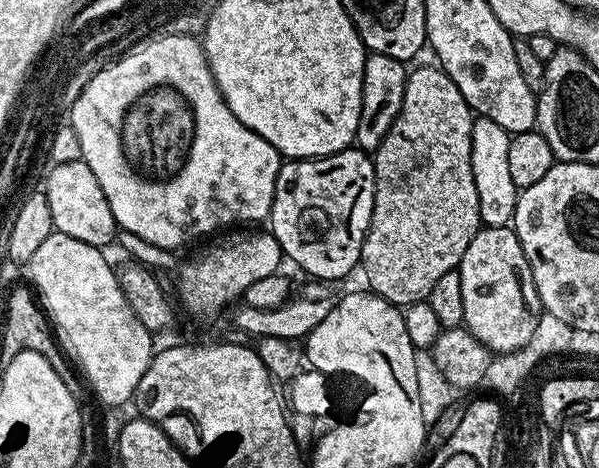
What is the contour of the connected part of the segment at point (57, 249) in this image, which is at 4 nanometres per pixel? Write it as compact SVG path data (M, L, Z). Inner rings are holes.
M52 232L28 262L29 284L36 290L51 326L64 341L66 336L67 346L74 348L73 360L95 398L103 406L122 405L133 398L134 388L155 355L156 344L155 338L136 319L132 307L128 307L115 266L110 266L102 253L105 252L99 246Z

